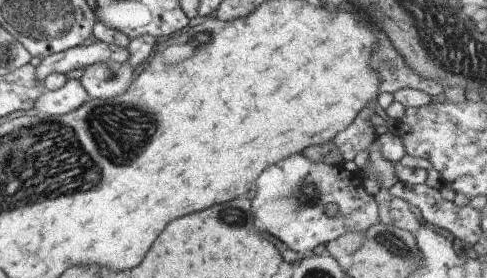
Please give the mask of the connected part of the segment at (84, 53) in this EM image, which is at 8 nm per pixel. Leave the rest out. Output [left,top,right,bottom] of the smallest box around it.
[36,41,129,80]

